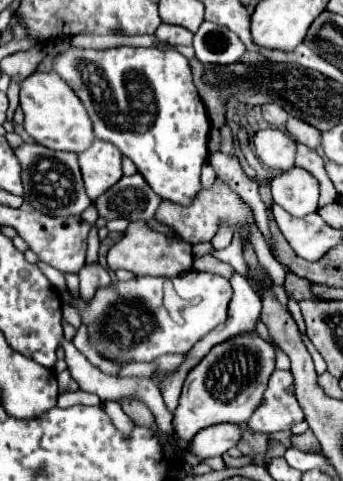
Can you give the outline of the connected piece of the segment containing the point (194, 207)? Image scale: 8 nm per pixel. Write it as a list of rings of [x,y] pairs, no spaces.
[[[217,179],[211,189],[201,189],[201,193],[197,193],[197,197],[193,197],[193,201],[187,207],[173,205],[173,201],[163,199],[155,213],[155,219],[159,223],[173,227],[191,245],[211,241],[217,235],[221,223],[225,223],[225,225],[229,225],[231,231],[241,229],[241,243],[243,243],[243,247],[247,247],[247,245],[251,245],[249,227],[255,225],[255,217],[253,217],[253,211],[249,209],[249,205],[239,197],[239,193],[231,191],[229,185],[225,185],[221,179]]]

